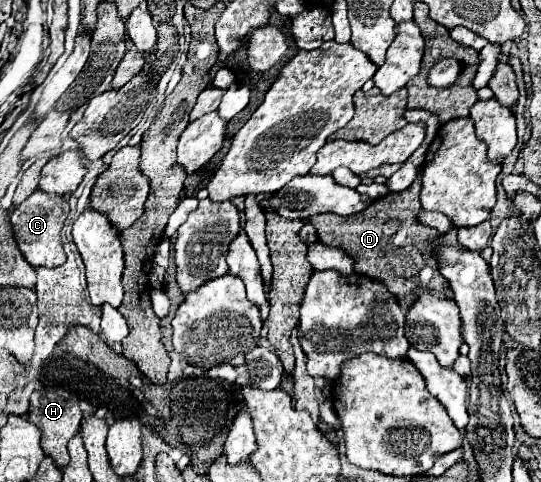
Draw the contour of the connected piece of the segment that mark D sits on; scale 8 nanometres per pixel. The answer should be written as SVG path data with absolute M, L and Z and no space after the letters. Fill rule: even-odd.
M422 167L418 169L418 177L414 179L414 183L400 191L400 193L388 193L386 197L380 197L380 199L374 199L370 203L370 207L366 207L362 213L354 213L350 217L338 217L336 213L322 213L322 215L314 215L310 219L310 223L316 227L318 231L318 241L320 243L326 243L326 245L334 245L334 247L340 247L344 249L348 255L354 257L356 261L356 273L360 275L366 275L366 277L372 277L372 279L378 279L382 281L390 293L394 293L396 297L402 297L402 295L410 295L410 293L418 293L418 291L448 291L448 281L440 275L438 271L438 259L434 257L434 249L438 245L450 245L450 247L460 247L464 249L460 243L458 243L458 235L456 235L456 227L452 225L448 229L448 233L438 233L438 229L434 227L428 227L424 223L418 221L418 213L422 209L420 205L420 189L422 189ZM424 267L430 267L432 269L432 283L428 281L422 281L420 279L420 273Z

